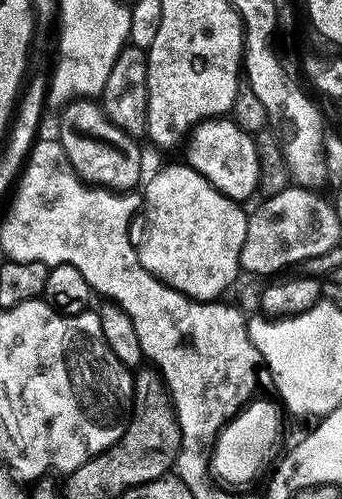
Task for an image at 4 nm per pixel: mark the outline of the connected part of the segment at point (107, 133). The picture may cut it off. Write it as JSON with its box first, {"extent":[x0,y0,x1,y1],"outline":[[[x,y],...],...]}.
{"extent":[59,99,141,191],"outline":[[[78,99],[69,102],[60,110],[61,134],[59,140],[71,167],[81,176],[82,181],[112,189],[129,191],[141,177],[141,149],[129,133],[124,133],[105,114],[100,104],[93,99]]]}

